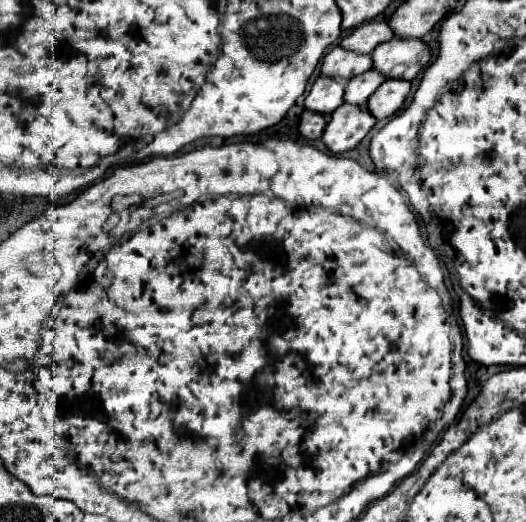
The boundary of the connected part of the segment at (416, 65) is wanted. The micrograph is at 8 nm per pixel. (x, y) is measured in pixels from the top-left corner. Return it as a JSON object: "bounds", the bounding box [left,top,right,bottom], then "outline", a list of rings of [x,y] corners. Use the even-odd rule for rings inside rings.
{"bounds":[373,38,431,80],"outline":[[[391,38],[383,44],[379,44],[373,50],[373,68],[379,72],[385,72],[387,78],[405,78],[405,80],[413,80],[431,60],[431,48],[429,44],[425,44],[421,38]]]}

